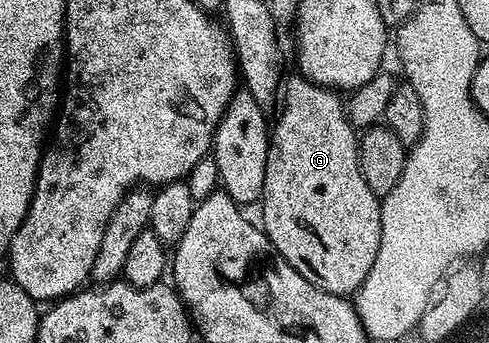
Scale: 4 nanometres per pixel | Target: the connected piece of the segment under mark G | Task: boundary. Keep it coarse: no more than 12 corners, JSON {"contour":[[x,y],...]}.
{"contour":[[284,82],[259,224],[353,295],[381,203],[342,94]]}

